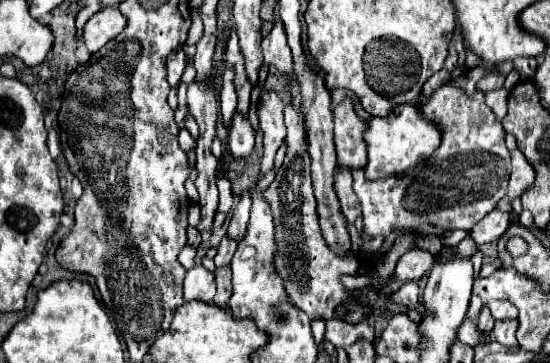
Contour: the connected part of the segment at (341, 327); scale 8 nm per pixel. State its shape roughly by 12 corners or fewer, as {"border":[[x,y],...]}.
{"border":[[374,314],[366,322],[326,322],[326,340],[350,346],[358,338],[374,340]]}

